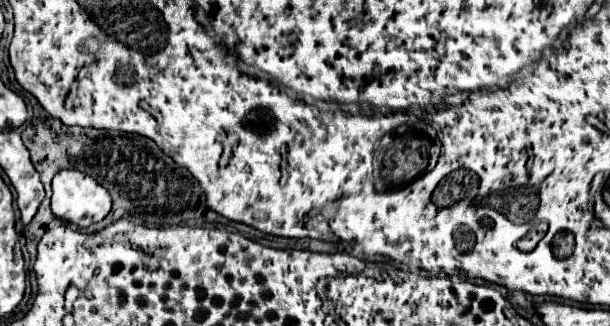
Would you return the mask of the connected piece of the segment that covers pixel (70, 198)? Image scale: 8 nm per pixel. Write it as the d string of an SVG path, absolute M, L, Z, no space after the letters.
M60 171L52 179L52 213L78 227L102 221L112 209L110 193L90 175Z

